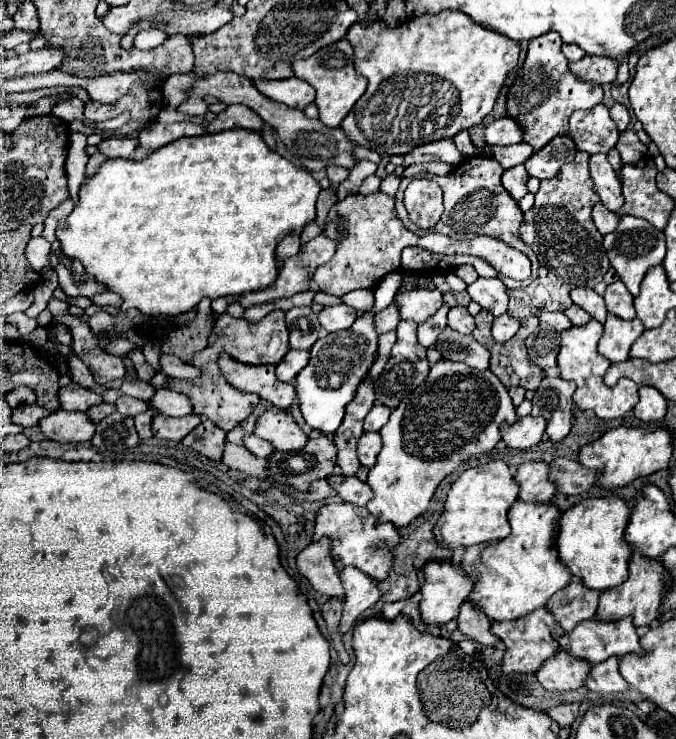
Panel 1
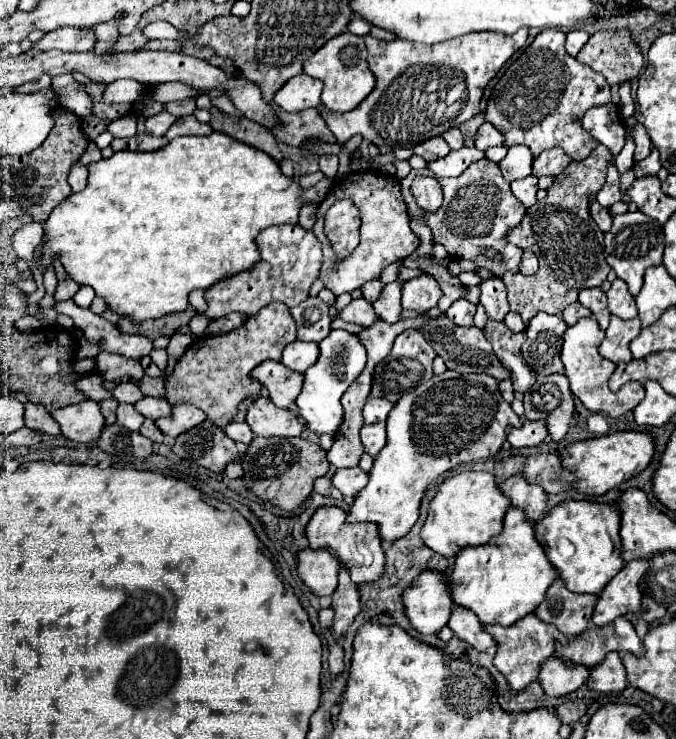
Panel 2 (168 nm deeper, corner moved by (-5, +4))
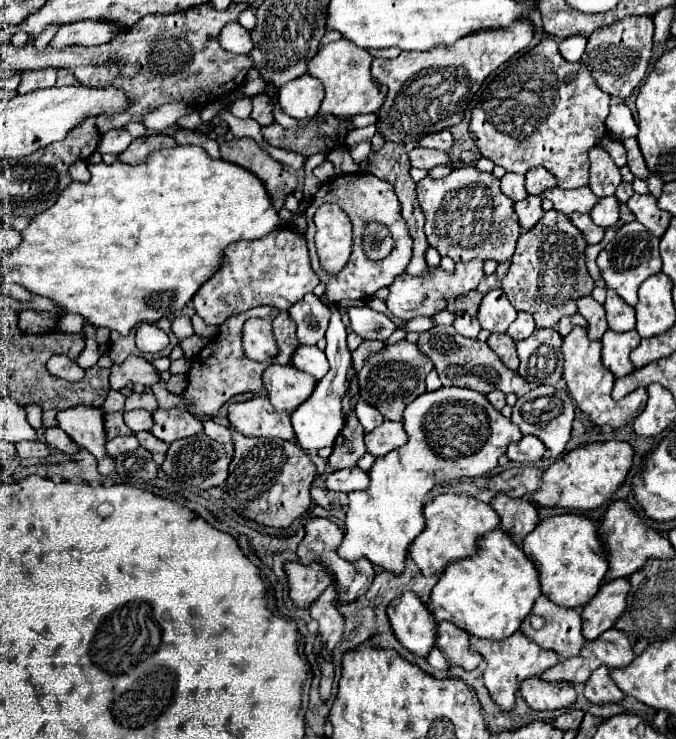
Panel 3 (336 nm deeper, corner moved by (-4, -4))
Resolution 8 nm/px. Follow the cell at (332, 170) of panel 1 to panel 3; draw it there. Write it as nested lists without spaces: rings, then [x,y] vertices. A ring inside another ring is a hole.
[[[325,160],[323,164],[319,164],[319,166],[313,170],[313,174],[315,174],[317,180],[323,184],[323,182],[329,182],[329,180],[335,176],[335,168],[333,168],[333,164],[331,164],[329,160]]]

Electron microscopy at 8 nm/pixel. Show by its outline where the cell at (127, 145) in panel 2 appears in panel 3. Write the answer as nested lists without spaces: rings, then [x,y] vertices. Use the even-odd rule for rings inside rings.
[[[169,134],[141,136],[141,138],[135,138],[123,154],[119,154],[119,160],[125,164],[139,164],[139,162],[145,162],[145,158],[151,152],[161,150],[161,148],[173,148],[173,146],[177,144],[175,144],[175,138],[171,138]]]

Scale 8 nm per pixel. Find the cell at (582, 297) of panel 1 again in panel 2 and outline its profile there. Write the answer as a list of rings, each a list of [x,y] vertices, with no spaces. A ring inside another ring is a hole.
[[[584,288],[580,290],[580,298],[578,298],[586,308],[592,310],[594,318],[598,320],[600,328],[606,330],[610,322],[610,312],[606,306],[606,294],[600,288]]]

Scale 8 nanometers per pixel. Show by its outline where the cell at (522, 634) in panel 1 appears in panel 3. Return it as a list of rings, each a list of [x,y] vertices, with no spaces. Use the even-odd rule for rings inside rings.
[[[515,632],[513,636],[499,640],[499,642],[491,642],[491,640],[483,640],[483,638],[471,638],[469,648],[471,648],[471,652],[481,654],[483,660],[487,662],[487,668],[483,672],[483,682],[485,682],[485,688],[489,690],[489,694],[491,694],[491,700],[503,712],[513,710],[515,694],[517,694],[517,688],[523,680],[533,678],[533,676],[541,676],[547,668],[551,668],[559,662],[559,656],[555,652],[541,650],[533,640],[523,636],[521,632]]]

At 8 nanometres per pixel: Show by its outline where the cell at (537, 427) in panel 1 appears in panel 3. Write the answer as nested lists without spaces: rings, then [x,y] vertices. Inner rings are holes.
[[[523,436],[521,442],[513,442],[507,448],[507,458],[519,464],[535,464],[545,454],[545,446],[535,436]]]

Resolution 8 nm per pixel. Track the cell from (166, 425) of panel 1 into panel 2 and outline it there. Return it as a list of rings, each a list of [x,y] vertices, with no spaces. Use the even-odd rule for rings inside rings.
[[[180,404],[180,406],[174,406],[172,414],[168,418],[160,418],[156,420],[156,426],[166,434],[166,436],[180,436],[182,432],[194,428],[196,424],[204,422],[206,420],[206,414],[202,410],[196,410],[194,406],[190,404]]]

